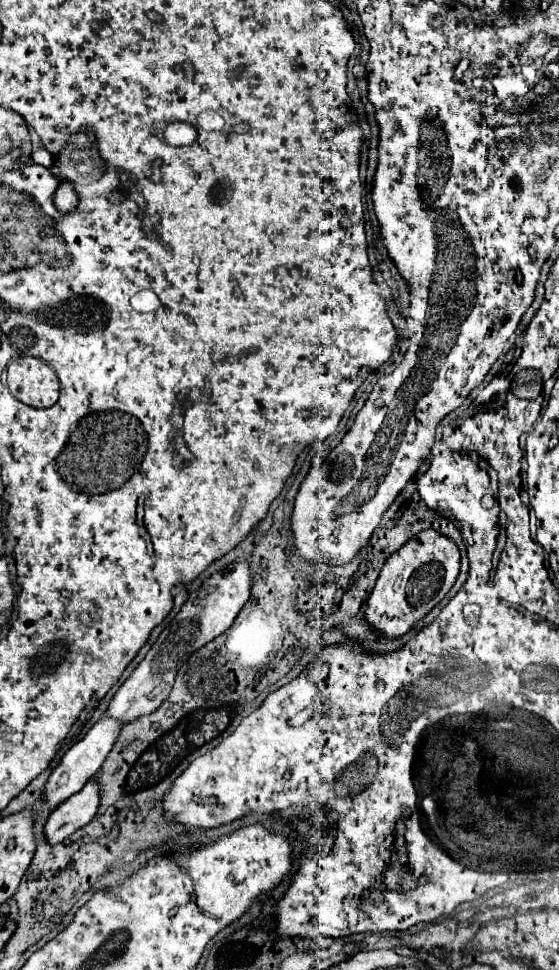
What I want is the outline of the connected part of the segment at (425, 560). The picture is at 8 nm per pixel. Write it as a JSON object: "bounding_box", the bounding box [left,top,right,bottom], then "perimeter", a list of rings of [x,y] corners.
{"bounding_box":[366,529,460,641],"perimeter":[[[432,529],[422,531],[416,539],[418,543],[412,543],[410,539],[392,557],[388,557],[366,601],[366,623],[372,625],[374,631],[388,641],[404,637],[416,621],[428,615],[450,591],[460,571],[460,551],[456,543]]]}

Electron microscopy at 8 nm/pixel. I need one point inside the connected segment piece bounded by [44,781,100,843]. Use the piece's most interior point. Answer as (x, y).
(74, 813)

